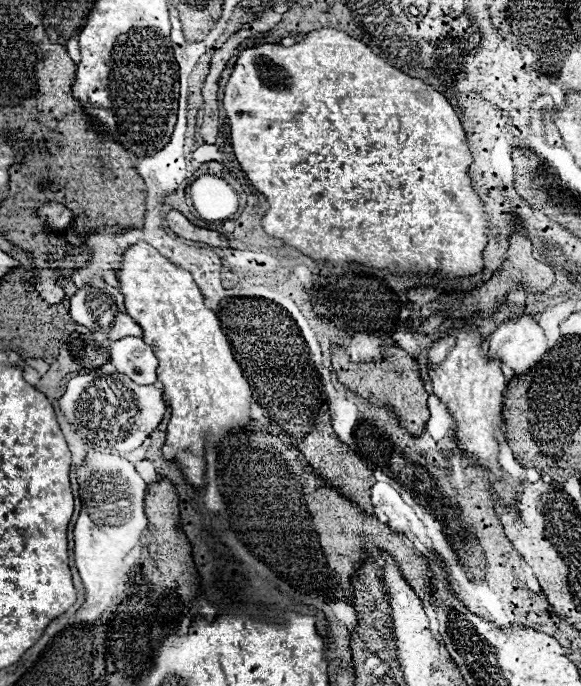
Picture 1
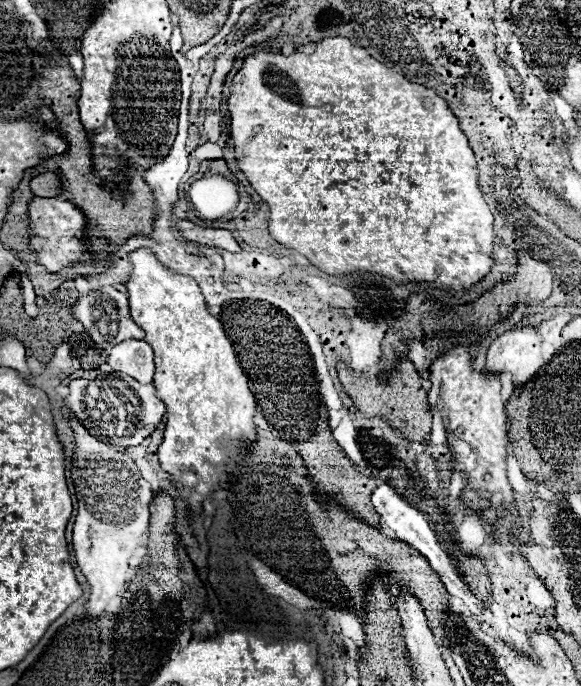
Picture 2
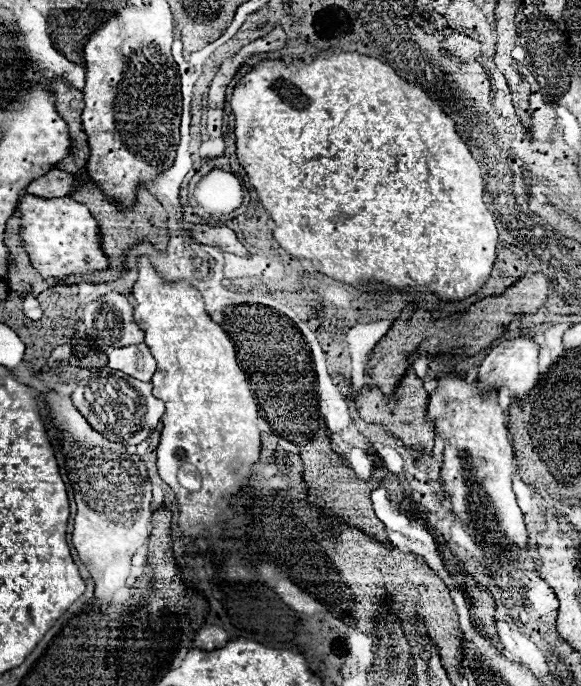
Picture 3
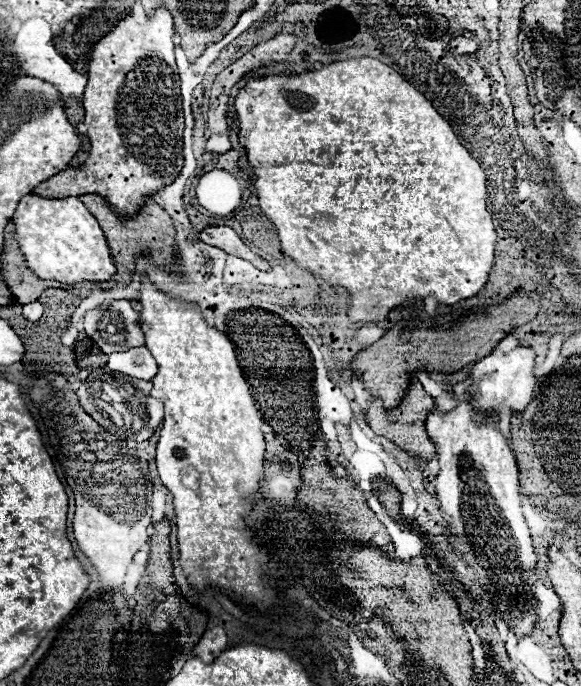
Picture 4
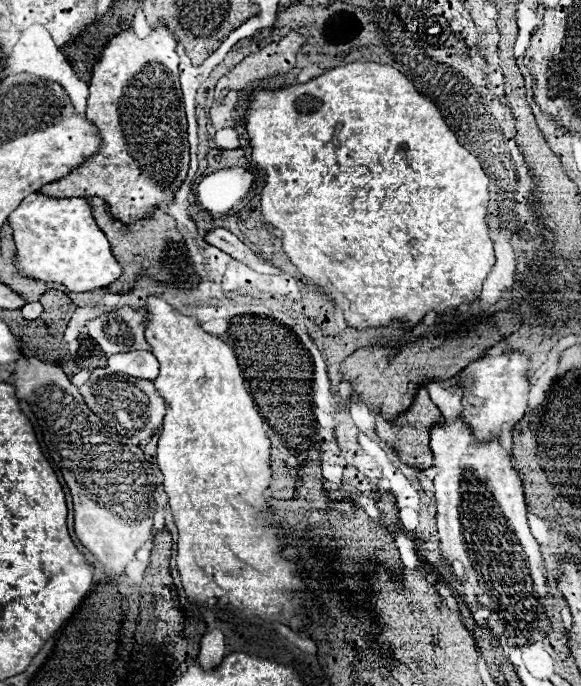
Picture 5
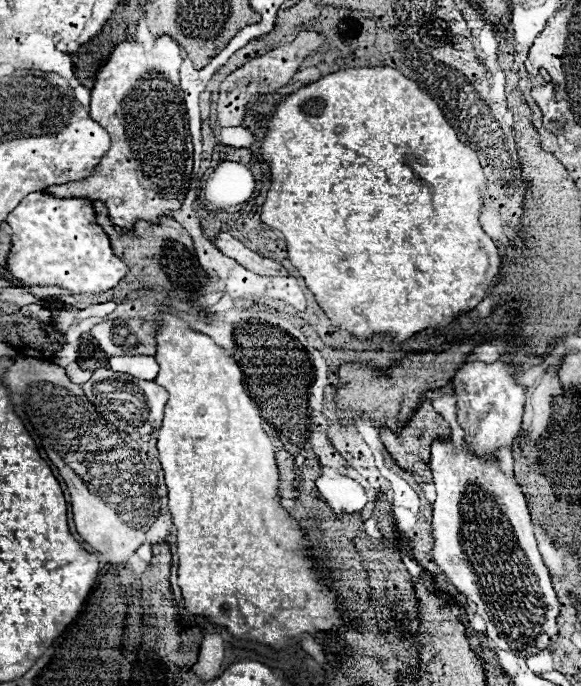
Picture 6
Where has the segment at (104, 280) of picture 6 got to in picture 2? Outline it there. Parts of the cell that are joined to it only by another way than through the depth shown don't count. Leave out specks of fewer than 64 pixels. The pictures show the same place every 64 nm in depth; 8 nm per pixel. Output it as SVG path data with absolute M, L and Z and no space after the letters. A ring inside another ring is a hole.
M34 198L28 206L28 212L30 212L30 224L32 224L30 248L36 252L38 262L48 272L58 272L62 266L90 260L88 248L82 242L86 220L84 220L84 214L74 204L60 198Z

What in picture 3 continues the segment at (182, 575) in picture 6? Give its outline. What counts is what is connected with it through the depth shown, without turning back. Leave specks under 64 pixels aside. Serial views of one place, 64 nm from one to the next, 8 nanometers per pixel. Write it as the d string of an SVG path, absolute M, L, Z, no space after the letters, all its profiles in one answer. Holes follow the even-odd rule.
M148 256L138 258L138 278L132 286L134 294L134 318L136 324L146 332L146 344L152 356L158 362L158 370L152 376L154 390L152 394L166 404L166 414L162 418L162 438L158 444L158 472L162 480L176 494L176 502L180 508L178 526L184 538L196 540L204 536L208 546L220 556L224 564L220 564L220 576L226 582L252 582L254 568L242 546L234 540L220 540L224 532L226 520L234 514L228 506L228 498L238 494L240 488L248 484L248 476L252 474L252 464L260 454L260 430L257 424L258 404L250 392L246 374L240 370L236 362L236 350L222 326L204 312L204 302L200 292L186 280L166 282L158 270L152 266Z

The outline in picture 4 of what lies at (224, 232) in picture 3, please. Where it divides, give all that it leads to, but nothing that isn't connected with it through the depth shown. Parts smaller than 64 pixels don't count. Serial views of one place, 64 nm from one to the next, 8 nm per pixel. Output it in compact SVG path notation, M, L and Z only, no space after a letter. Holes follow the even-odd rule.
M206 226L202 232L200 232L200 240L204 244L210 244L210 246L216 246L228 254L234 254L238 258L244 258L252 264L256 264L258 268L262 270L268 270L268 264L266 260L262 260L260 256L256 256L254 252L250 252L250 248L238 238L238 234L230 228L230 226Z

